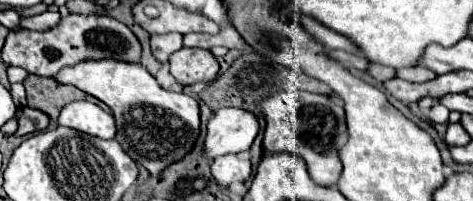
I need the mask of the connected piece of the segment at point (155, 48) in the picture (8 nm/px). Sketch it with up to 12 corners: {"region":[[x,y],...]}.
{"region":[[181,34],[151,36],[151,54],[167,64],[183,46]]}

